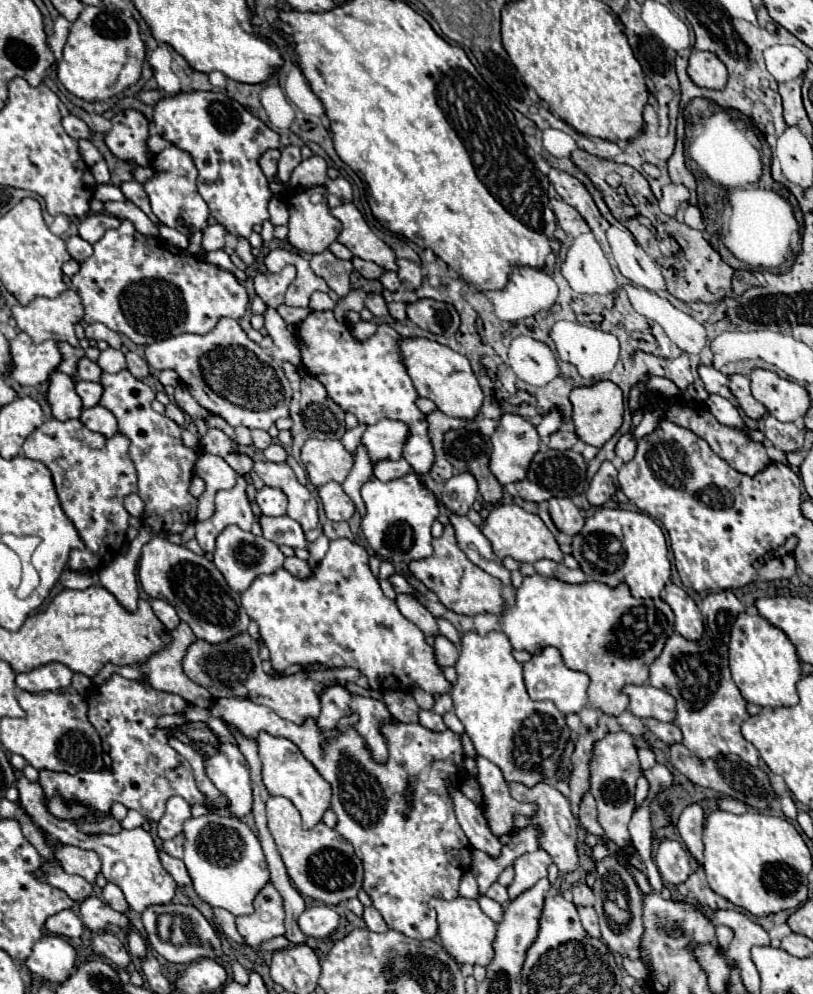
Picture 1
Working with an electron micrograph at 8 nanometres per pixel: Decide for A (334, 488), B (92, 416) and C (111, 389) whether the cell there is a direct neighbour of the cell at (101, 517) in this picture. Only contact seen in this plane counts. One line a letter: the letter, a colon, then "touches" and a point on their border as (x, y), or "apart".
A: apart
B: touches (94, 431)
C: touches (130, 458)

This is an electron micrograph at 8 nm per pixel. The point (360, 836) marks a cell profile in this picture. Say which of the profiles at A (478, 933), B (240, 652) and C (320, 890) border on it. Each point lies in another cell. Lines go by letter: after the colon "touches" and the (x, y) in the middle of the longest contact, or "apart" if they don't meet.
A: touches (436, 912)
B: touches (267, 707)
C: touches (354, 852)

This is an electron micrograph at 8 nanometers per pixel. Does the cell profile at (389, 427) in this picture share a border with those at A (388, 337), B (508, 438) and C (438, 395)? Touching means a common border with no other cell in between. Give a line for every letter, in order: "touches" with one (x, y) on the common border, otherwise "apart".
A: touches (398, 420)
B: apart
C: apart

